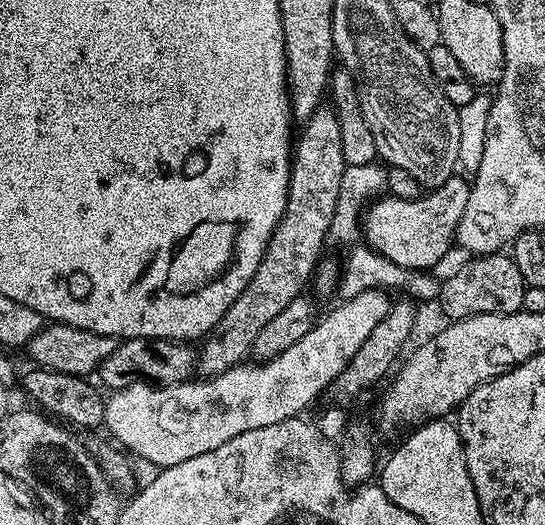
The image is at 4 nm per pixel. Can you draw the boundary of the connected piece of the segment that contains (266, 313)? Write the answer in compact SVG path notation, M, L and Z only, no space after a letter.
M331 107L316 108L311 118L303 121L302 128L304 130L300 140L298 134L292 153L292 173L288 175L284 217L278 222L262 254L262 262L258 262L258 270L254 270L254 278L250 278L246 290L238 294L230 310L226 310L211 332L203 337L198 348L198 372L201 377L217 376L237 364L245 363L254 346L254 338L258 338L262 329L305 291L304 287L310 284L321 263L320 255L326 249L327 232L334 217L335 203L340 197L342 174L346 167L346 145L342 142L338 120Z

